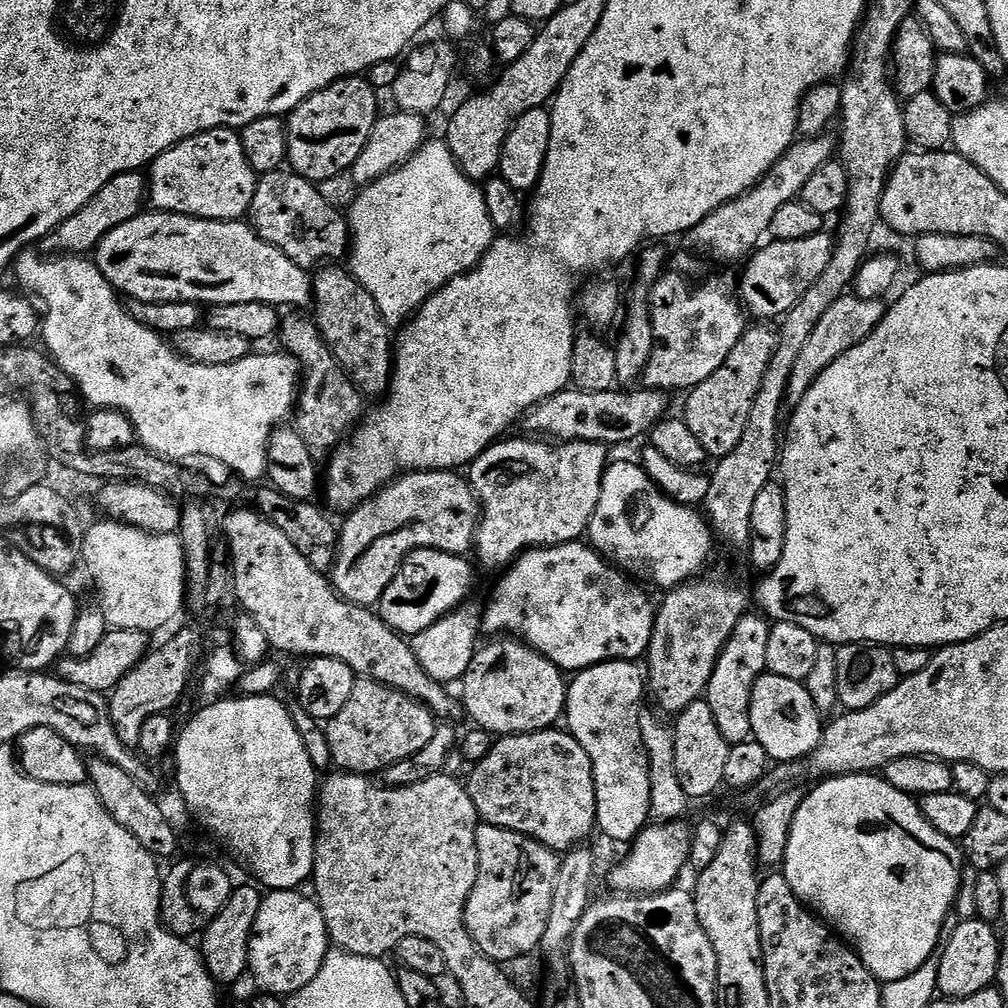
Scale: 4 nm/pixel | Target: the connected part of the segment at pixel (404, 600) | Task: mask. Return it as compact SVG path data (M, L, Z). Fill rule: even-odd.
M419 548L405 556L398 574L386 586L378 605L378 614L386 621L394 631L411 638L419 634L420 631L434 626L441 616L454 612L469 599L468 591L472 588L472 568L467 564L464 556L455 556L449 552L439 552L433 548Z

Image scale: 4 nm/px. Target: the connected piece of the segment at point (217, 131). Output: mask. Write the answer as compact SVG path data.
M212 128L209 132L189 136L152 161L150 171L152 177L147 177L146 192L151 207L157 212L176 212L179 216L196 216L200 220L243 221L254 202L258 173L252 169L250 162L246 162L240 134L235 128Z

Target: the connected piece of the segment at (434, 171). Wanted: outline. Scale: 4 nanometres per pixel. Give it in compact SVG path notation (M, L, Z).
M428 138L409 160L399 168L378 178L373 184L367 185L352 202L350 207L350 261L352 260L350 271L356 281L364 287L366 294L370 294L370 298L374 298L374 302L387 324L403 326L416 315L416 309L421 308L442 286L446 286L451 280L461 276L463 272L471 272L480 263L483 256L488 253L489 246L493 240L497 239L497 236L498 230L493 226L490 214L486 210L483 187L460 169L443 139L432 140L432 138Z

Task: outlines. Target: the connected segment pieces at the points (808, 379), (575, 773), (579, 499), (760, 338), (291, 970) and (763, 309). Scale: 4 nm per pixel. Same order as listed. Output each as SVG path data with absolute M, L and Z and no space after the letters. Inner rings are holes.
M845 294L838 298L838 302L834 302L834 306L830 306L830 310L826 310L826 314L822 314L822 322L814 326L814 334L810 334L806 346L802 346L802 354L798 354L798 362L794 362L794 372L790 374L788 383L789 405L800 404L806 390L814 386L816 379L824 375L839 356L862 343L883 322L886 311L884 303L883 299L868 299L857 294Z
M545 730L543 732L527 732L521 736L506 736L497 739L492 745L492 749L486 754L486 758L475 761L472 773L466 779L466 787L470 798L476 807L476 815L485 824L493 824L499 828L506 830L514 830L523 836L534 838L540 844L544 844L547 848L552 849L557 854L563 854L572 851L573 848L583 845L584 839L591 832L597 831L596 827L596 791L594 790L594 774L590 766L588 755L582 750L582 746L578 746L578 742L572 736L572 733L567 730Z
M544 438L508 439L490 444L477 460L472 461L466 472L472 491L483 508L476 530L474 552L488 568L505 567L530 548L552 548L555 544L579 541L587 533L588 523L598 506L604 470L610 463L609 449L603 444L581 440L549 442Z
M768 326L756 327L760 328L749 327L742 334L741 340L734 346L734 350L730 351L729 357L726 358L726 362L722 362L718 371L710 374L710 378L706 378L697 388L693 388L687 393L688 401L684 404L682 418L690 426L690 434L694 434L694 438L698 438L702 450L706 450L709 457L719 458L730 454L730 450L734 450L734 446L738 446L738 442L742 442L746 422L750 422L750 409L754 407L754 398L758 398L758 386L762 386L766 366L770 366L770 358L774 358L777 333L773 329L771 332L768 329L771 327Z
M269 891L260 902L248 943L248 974L261 993L286 998L314 980L330 951L320 905L301 891Z
M828 230L810 234L810 238L798 238L794 242L772 240L757 247L747 257L743 265L744 273L738 279L738 296L747 315L757 316L760 322L783 318L800 301L802 294L806 294L806 290L810 290L810 286L822 278L822 270L830 266L830 258L835 249L836 241L833 233Z

